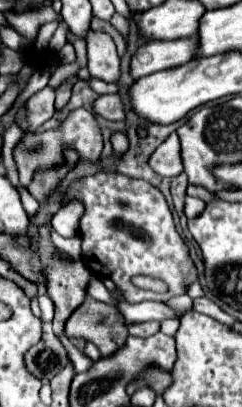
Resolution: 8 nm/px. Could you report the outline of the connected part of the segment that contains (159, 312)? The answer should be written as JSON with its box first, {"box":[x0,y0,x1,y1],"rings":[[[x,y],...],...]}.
{"box":[119,302,183,322],"rings":[[[121,302],[119,312],[125,316],[125,322],[145,322],[145,320],[165,320],[165,318],[173,318],[173,320],[181,320],[183,312],[173,310],[169,304],[165,302],[139,302],[135,306],[127,306],[127,302]]]}

